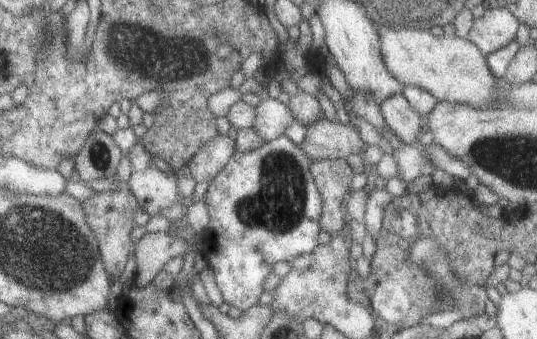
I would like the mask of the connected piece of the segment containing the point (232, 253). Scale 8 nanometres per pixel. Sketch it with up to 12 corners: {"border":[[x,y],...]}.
{"border":[[283,134],[199,189],[223,302],[317,245],[311,161]]}

